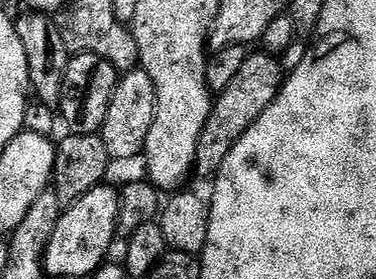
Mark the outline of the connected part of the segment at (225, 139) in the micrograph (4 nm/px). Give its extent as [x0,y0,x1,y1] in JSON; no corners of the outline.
[194,53,286,180]

